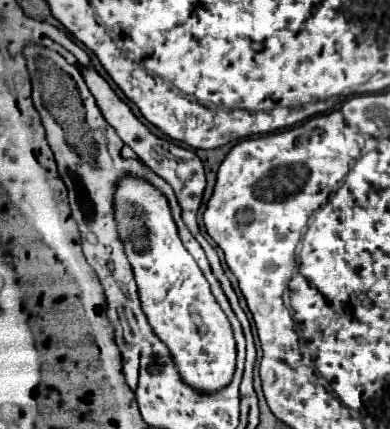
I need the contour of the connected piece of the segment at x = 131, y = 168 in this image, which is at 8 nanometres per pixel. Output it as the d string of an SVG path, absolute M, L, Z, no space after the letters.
M40 42L26 44L22 54L28 62L32 102L40 112L42 124L46 128L46 138L54 152L58 174L68 188L72 218L80 228L80 240L86 260L90 260L90 264L94 266L98 264L96 260L126 260L114 222L114 184L120 174L154 178L154 172L140 158L120 156L124 142L122 138L118 138L116 130L102 118L102 112L98 110L98 104L94 102L94 96L90 94L76 66L68 64L64 56L60 56L52 48L42 46Z

